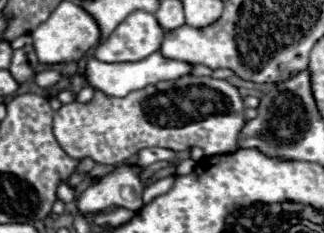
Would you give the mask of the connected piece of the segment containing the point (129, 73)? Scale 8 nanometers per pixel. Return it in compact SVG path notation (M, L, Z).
M158 51L138 63L102 63L94 57L90 57L86 61L86 71L84 71L84 79L92 89L102 91L108 97L126 97L132 91L144 89L146 85L158 83L158 81L170 81L170 79L178 79L182 75L188 75L192 69L192 65L182 63L182 61L174 61L174 59L164 59Z

